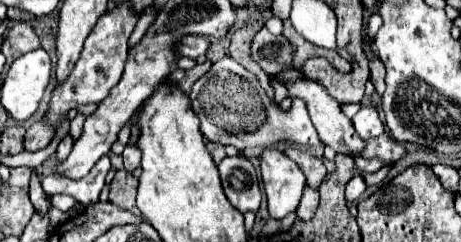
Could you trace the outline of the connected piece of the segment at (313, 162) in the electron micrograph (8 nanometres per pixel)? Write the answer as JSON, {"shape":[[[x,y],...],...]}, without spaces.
{"shape":[[[287,146],[287,148],[285,148],[285,154],[299,164],[299,168],[303,170],[303,174],[305,174],[305,178],[307,178],[307,184],[309,184],[311,188],[313,188],[313,186],[315,186],[315,188],[321,186],[321,182],[323,182],[327,170],[325,170],[325,164],[323,164],[317,156],[313,156],[313,154],[307,152],[307,150],[293,148],[293,146]]]}

